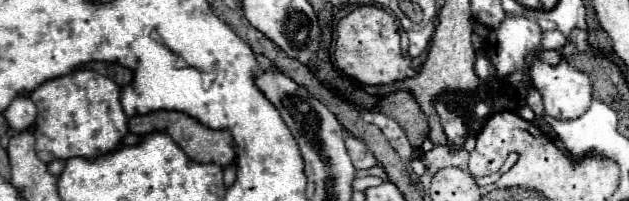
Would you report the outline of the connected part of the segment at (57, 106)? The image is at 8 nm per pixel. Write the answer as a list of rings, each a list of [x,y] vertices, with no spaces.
[[[75,70],[67,76],[43,82],[31,92],[39,116],[35,120],[37,156],[43,162],[53,162],[73,156],[93,158],[93,154],[101,154],[101,150],[115,150],[127,134],[127,116],[119,96],[121,88],[93,70]]]

